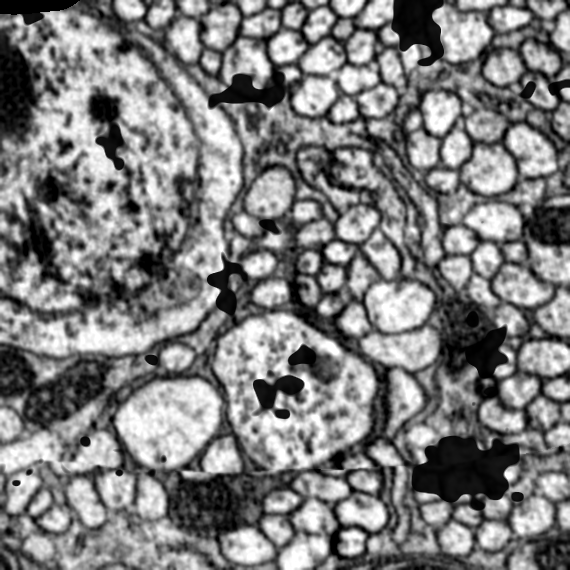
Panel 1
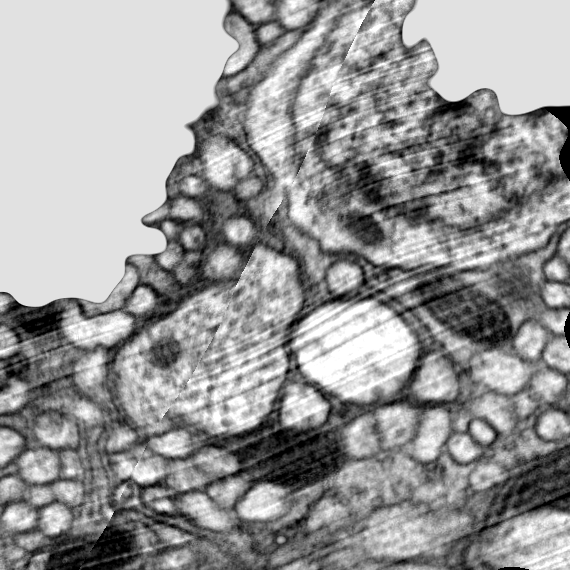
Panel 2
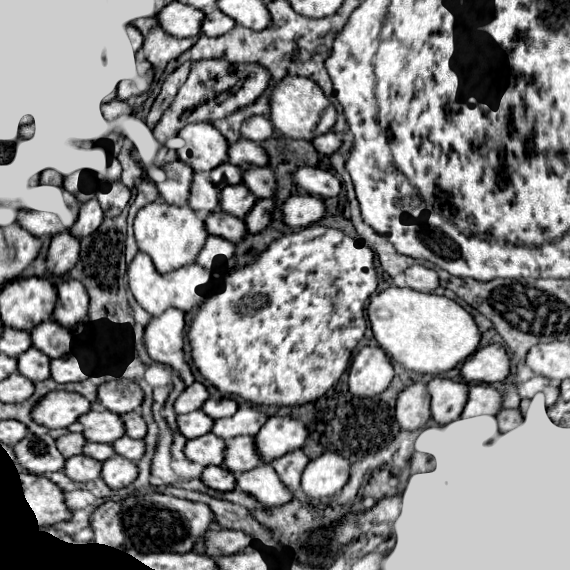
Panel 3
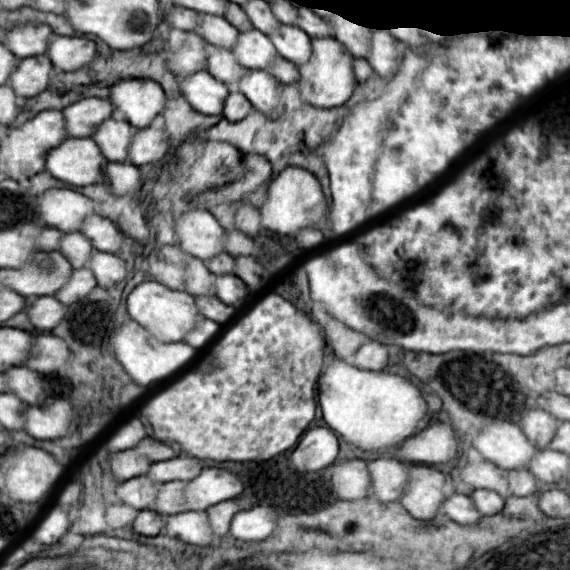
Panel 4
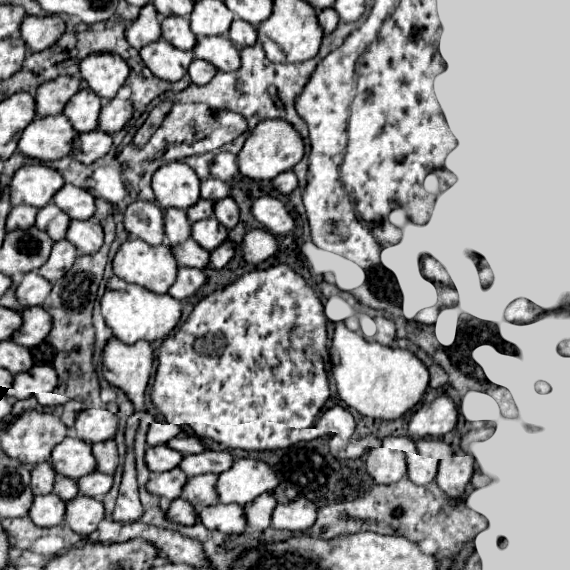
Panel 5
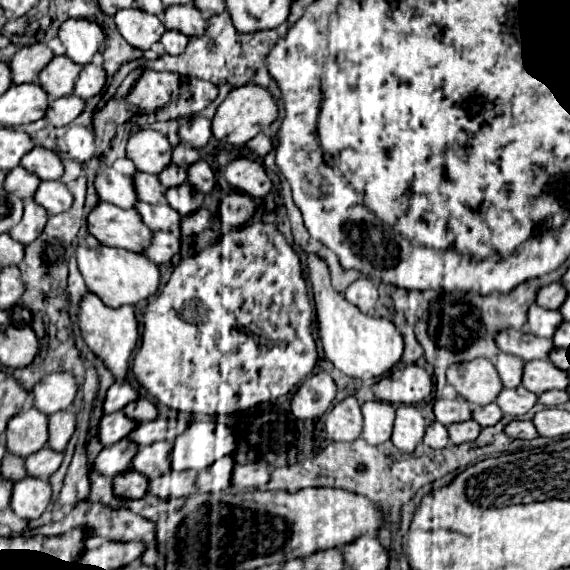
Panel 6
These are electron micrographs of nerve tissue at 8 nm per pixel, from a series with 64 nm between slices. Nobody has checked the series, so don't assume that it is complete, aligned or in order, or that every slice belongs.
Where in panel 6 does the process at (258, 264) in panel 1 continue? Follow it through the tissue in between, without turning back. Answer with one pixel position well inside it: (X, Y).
(249, 178)

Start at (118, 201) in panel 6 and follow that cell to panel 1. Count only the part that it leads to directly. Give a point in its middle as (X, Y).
(381, 256)

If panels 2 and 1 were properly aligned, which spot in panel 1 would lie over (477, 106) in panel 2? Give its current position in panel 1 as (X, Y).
(32, 189)

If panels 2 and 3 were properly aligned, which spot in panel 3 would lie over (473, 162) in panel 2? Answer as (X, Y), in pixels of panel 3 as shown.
(538, 156)

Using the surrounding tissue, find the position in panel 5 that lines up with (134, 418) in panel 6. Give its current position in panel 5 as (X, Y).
(171, 452)

